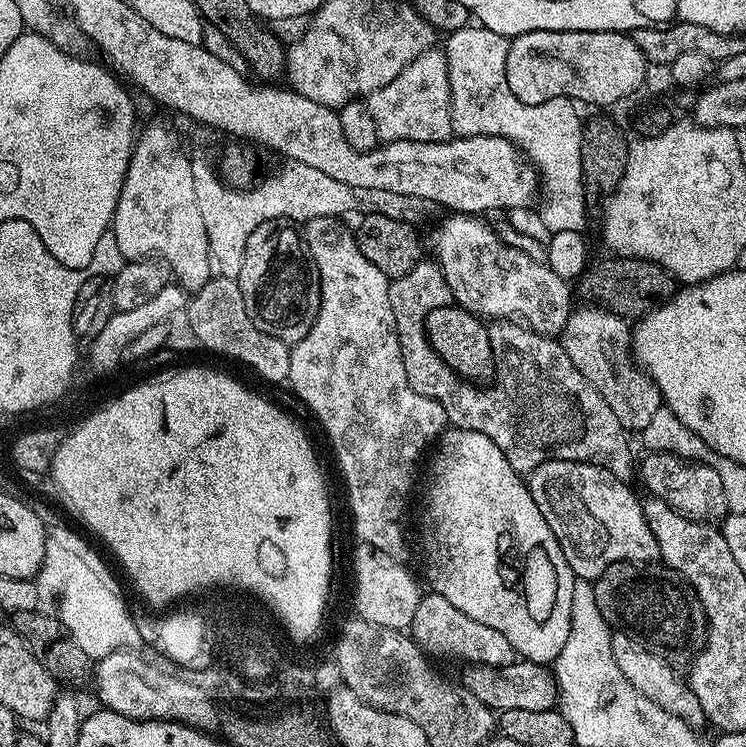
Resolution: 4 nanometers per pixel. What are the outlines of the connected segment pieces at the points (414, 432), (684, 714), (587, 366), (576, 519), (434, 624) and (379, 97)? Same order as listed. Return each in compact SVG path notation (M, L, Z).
M327 216L326 218L314 218L303 225L304 243L308 246L309 256L316 263L316 273L320 276L320 313L314 322L314 326L310 326L310 334L306 334L306 338L302 338L302 342L291 345L290 374L287 383L292 384L297 398L310 411L316 412L321 426L324 427L325 434L328 435L329 442L332 443L333 450L336 451L336 464L340 467L340 476L344 479L345 490L348 491L348 508L352 511L352 524L356 527L357 538L365 540L368 543L365 545L369 549L388 554L393 551L391 549L392 544L398 543L404 536L404 528L400 523L404 520L404 511L408 508L408 495L411 494L412 483L416 480L416 463L419 462L420 455L427 450L428 443L430 443L430 448L430 445L439 437L440 433L449 427L449 422L446 410L437 400L431 400L422 394L418 394L410 386L410 382L406 378L406 366L402 362L402 346L398 342L394 310L390 310L390 290L388 289L390 278L386 274L382 274L382 270L378 270L378 266L374 266L374 262L370 262L362 254L362 250L356 241L355 231L351 227L348 229L344 223L343 219Z
M616 630L612 633L612 653L614 662L618 662L618 670L622 670L622 674L626 674L626 682L630 682L630 686L634 686L634 690L638 690L638 694L650 698L650 702L662 706L662 710L682 718L682 722L686 722L691 728L700 730L705 727L706 717L691 683L685 677L683 680L676 673L679 671L667 660L649 652L643 644L637 642L623 630Z
M599 306L580 307L572 312L565 324L564 331L559 334L558 339L564 345L570 362L574 362L574 366L578 366L582 378L586 378L586 382L593 384L598 390L598 394L602 394L606 406L610 406L610 410L614 410L614 418L618 418L618 422L622 422L622 426L629 433L643 433L653 414L662 407L662 401L656 381L638 367L632 355L632 328L629 321L625 317L608 312L605 308Z
M544 458L541 461L532 473L527 473L526 483L534 502L538 502L538 510L542 510L542 518L546 518L550 530L554 530L554 538L558 538L562 554L566 554L566 562L570 562L570 570L579 579L594 582L602 570L614 562L652 562L659 557L660 547L646 522L641 497L636 497L625 481L610 474L610 470L602 470L602 466L587 464L584 460Z
M434 591L421 595L418 610L414 610L410 635L425 653L461 656L462 659L468 660L464 662L469 665L492 664L495 668L501 668L507 664L515 664L518 659L514 646L506 642L503 634L498 634L498 630L493 630L490 626L482 626L482 622L474 622L474 618L462 614L462 610L457 610L451 602L446 602L446 598Z
M429 50L418 54L394 82L373 92L366 103L381 141L413 140L433 144L453 139L450 82L443 51Z

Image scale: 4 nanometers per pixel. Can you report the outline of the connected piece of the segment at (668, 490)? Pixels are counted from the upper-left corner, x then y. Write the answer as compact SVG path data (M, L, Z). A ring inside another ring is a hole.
M648 452L645 457L638 464L638 480L640 476L651 495L665 500L673 510L692 520L720 522L729 515L726 490L722 490L722 478L718 478L718 470L710 470L710 466L683 460L669 452Z

